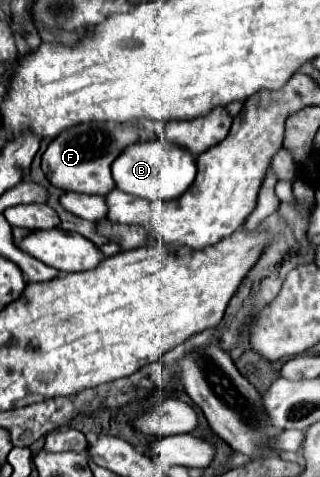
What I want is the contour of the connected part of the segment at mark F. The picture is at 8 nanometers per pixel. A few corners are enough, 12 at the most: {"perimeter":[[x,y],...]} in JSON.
{"perimeter":[[90,121],[62,131],[42,155],[54,187],[106,195],[110,167],[156,121]]}

